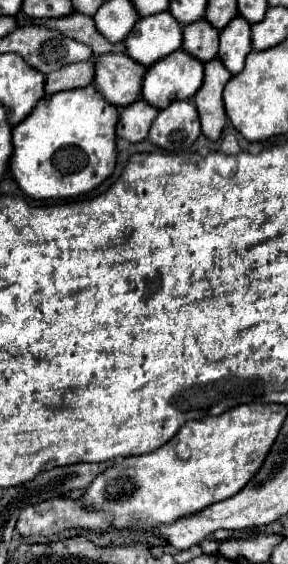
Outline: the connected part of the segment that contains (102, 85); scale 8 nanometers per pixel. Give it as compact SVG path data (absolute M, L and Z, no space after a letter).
M102 54L96 58L94 86L96 90L118 108L132 104L140 96L142 76L146 68L132 62L126 54Z

